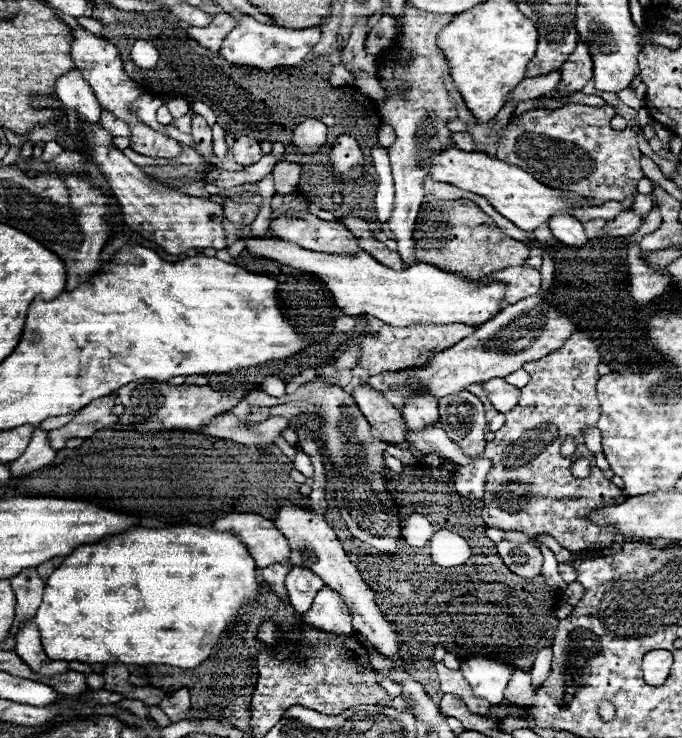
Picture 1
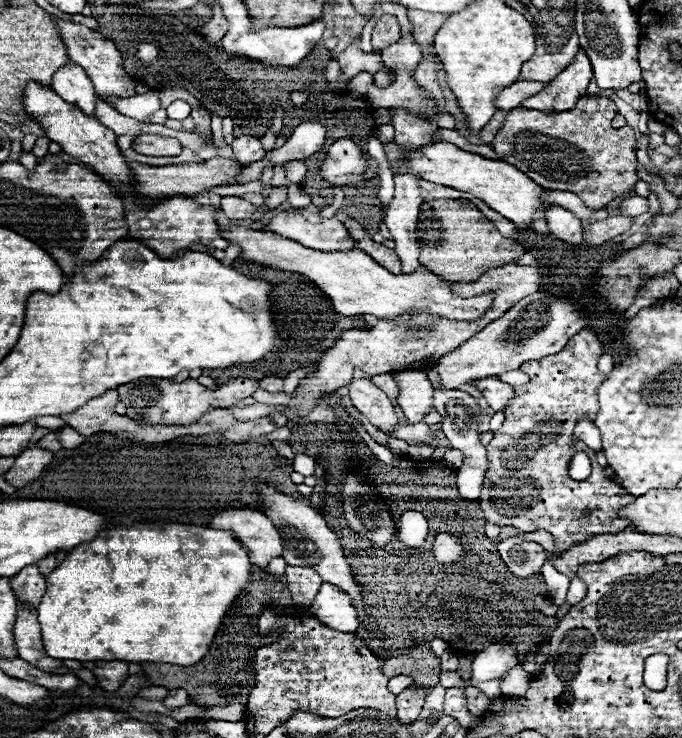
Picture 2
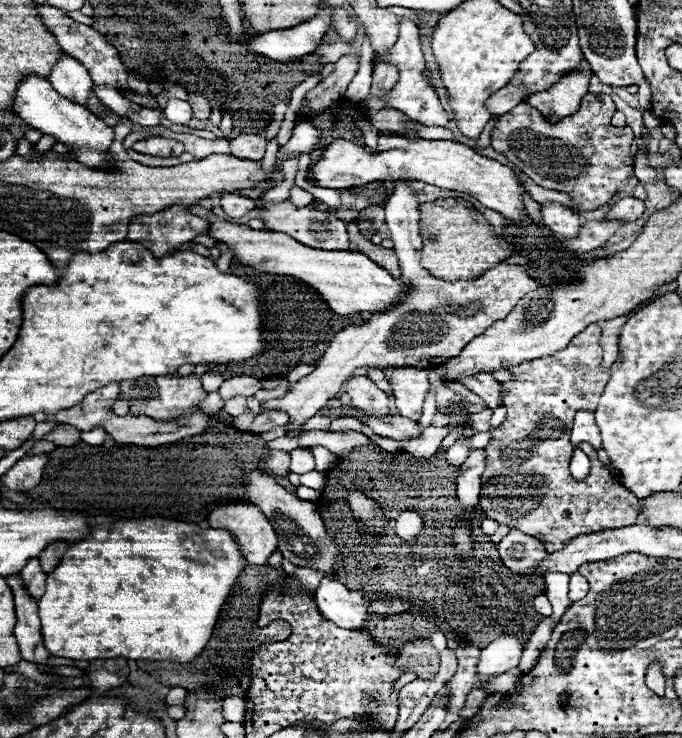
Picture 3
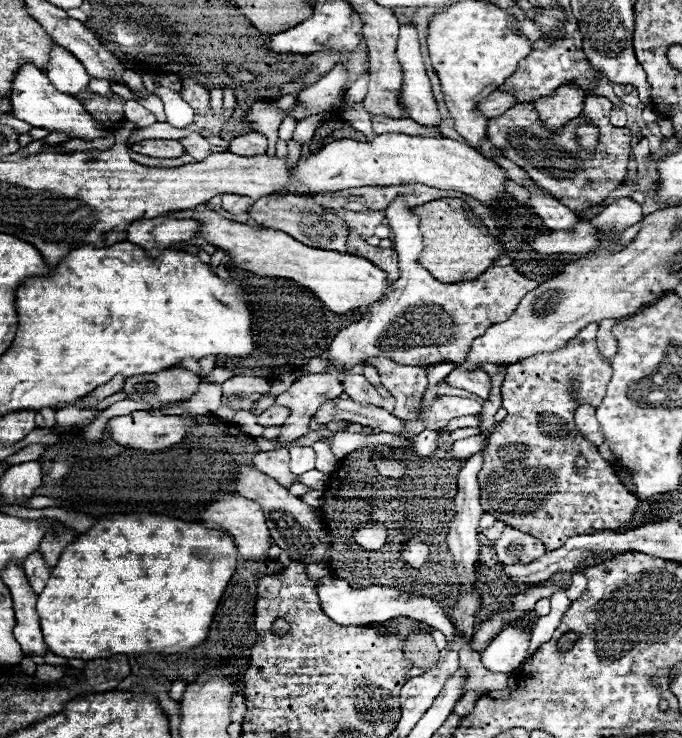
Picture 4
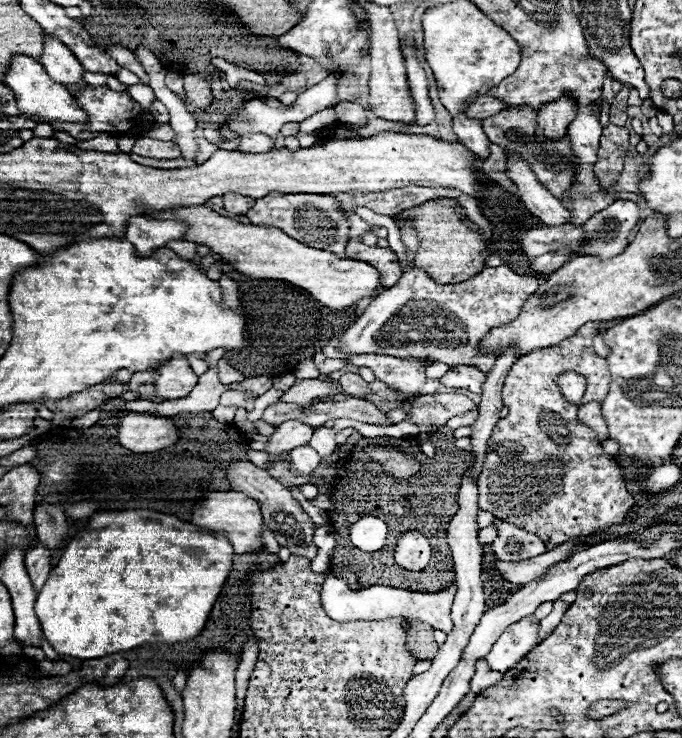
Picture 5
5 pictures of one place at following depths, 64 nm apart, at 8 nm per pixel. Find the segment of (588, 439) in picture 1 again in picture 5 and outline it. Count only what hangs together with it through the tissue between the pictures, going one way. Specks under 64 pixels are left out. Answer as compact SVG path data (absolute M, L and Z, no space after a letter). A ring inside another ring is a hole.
M602 402L582 404L580 410L578 410L578 418L580 418L580 422L584 422L584 424L588 424L590 428L596 430L600 442L608 440L608 426L606 426L606 420L604 420L604 416L602 416Z

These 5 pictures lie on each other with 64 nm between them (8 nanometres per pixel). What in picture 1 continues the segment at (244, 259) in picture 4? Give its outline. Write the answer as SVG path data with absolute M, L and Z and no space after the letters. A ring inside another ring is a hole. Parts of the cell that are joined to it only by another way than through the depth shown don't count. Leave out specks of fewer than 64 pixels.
M242 236L246 250L254 258L268 258L282 266L298 268L322 280L332 292L334 302L344 314L358 316L370 314L390 326L410 326L410 324L468 324L480 326L488 322L496 312L504 296L504 284L490 282L478 284L476 280L464 280L452 272L444 272L432 264L414 264L404 270L392 270L376 262L366 252L356 252L352 256L344 254L320 254L304 250L292 242L280 238L254 238Z

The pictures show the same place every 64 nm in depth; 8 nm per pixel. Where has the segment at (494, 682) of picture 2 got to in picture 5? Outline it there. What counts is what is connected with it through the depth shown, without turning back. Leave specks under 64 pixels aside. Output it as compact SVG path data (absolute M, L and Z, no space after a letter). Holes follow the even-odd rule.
M526 616L516 624L508 626L504 634L494 642L486 662L496 672L510 670L516 662L520 662L536 644L538 644L538 620Z

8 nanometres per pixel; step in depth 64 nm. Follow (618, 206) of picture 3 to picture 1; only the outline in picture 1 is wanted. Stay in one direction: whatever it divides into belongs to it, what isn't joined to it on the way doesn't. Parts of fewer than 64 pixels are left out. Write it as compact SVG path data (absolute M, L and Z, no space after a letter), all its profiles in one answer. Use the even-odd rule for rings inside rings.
M636 194L632 198L632 204L628 208L630 212L640 212L640 214L646 214L652 210L652 198L648 194Z

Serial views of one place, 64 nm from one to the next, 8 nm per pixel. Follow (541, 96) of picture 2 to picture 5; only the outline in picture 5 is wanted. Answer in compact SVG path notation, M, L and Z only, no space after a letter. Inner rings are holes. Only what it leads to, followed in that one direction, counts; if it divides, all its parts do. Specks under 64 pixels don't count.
M560 98L556 102L544 104L538 112L538 128L536 136L544 136L548 140L560 140L566 134L570 120L576 116L576 102L572 98Z

